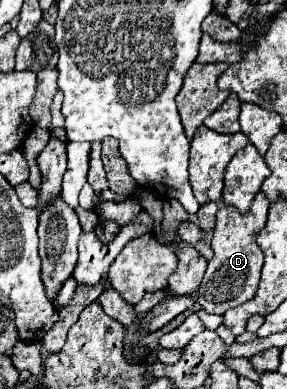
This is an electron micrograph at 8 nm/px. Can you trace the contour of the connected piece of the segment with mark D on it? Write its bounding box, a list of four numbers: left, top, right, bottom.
[198,192,270,314]

